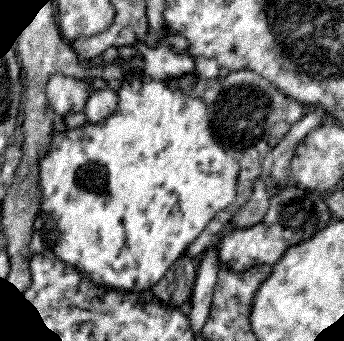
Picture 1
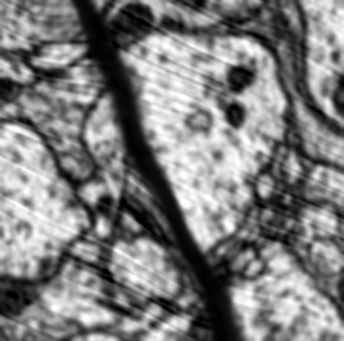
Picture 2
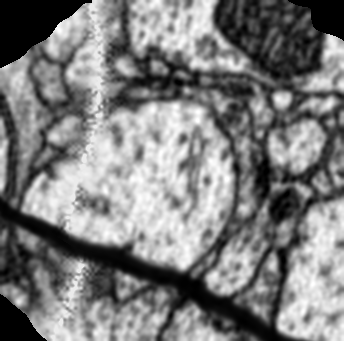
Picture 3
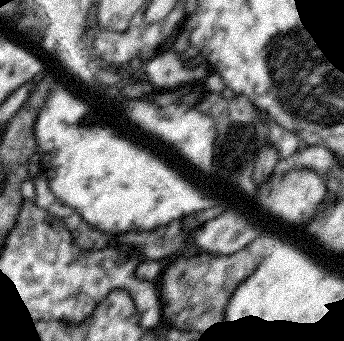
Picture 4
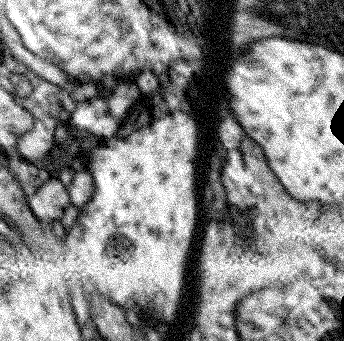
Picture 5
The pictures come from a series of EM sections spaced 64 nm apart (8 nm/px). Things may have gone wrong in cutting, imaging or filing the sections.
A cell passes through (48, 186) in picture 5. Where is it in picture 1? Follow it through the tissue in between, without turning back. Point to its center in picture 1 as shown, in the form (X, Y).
(65, 93)

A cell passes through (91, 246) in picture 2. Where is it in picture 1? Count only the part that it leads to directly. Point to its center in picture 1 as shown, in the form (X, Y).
(338, 203)

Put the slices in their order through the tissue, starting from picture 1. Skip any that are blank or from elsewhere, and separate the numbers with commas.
1, 5, 4, 3, 2

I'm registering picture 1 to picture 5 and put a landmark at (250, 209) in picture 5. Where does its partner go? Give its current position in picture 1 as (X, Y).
(219, 269)

